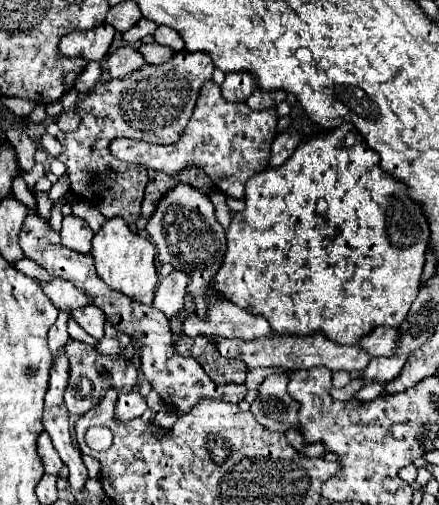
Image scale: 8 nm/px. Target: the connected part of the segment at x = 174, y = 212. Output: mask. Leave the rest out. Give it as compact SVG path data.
M179 184L157 204L155 214L147 222L147 232L155 242L161 264L171 264L175 270L189 274L189 292L195 298L195 310L199 316L203 316L207 306L205 296L211 294L219 298L209 288L209 282L223 264L223 254L227 250L225 230L215 220L215 206L205 194L197 192L189 184Z

